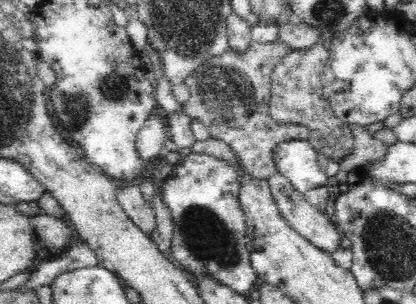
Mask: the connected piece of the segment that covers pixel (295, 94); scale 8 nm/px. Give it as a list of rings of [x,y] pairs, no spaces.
[[[322,42],[310,48],[290,51],[273,68],[269,115],[280,124],[301,124],[309,130],[308,141],[328,160],[340,165],[354,151],[354,141],[349,129],[333,114],[333,108],[323,93],[323,74],[330,58]]]

